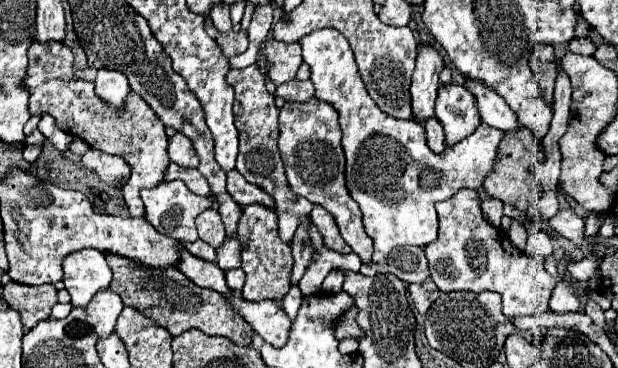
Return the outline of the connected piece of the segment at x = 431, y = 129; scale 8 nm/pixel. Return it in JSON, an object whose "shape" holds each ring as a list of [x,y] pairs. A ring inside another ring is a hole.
{"shape":[[[429,118],[423,126],[425,126],[425,134],[427,134],[427,146],[433,152],[445,150],[445,144],[443,144],[443,126],[437,122],[437,118]]]}

